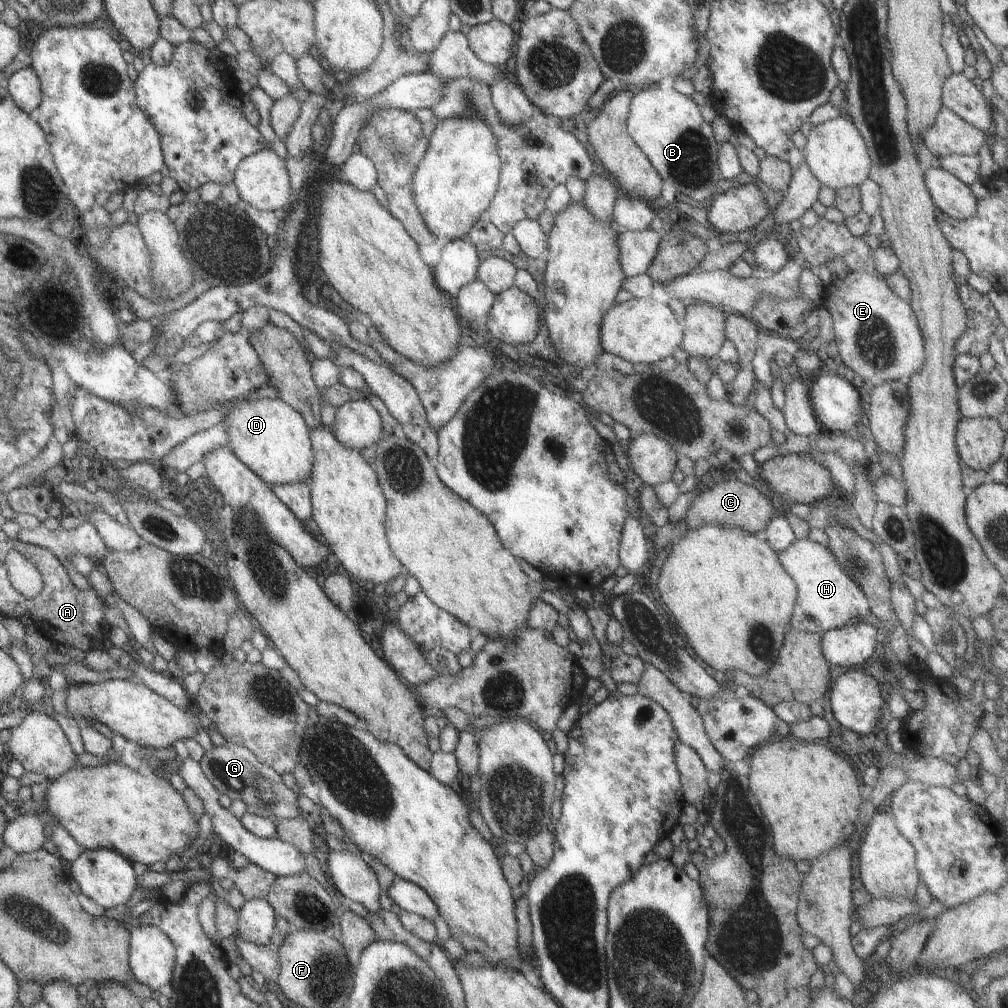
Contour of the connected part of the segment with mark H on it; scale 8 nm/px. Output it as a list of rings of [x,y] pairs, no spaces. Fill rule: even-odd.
[[[808,537],[796,539],[788,548],[778,552],[780,564],[796,584],[795,606],[790,630],[823,635],[828,630],[842,628],[852,618],[867,620],[871,616],[870,605],[862,588],[852,582],[840,564],[836,564],[833,551]]]

